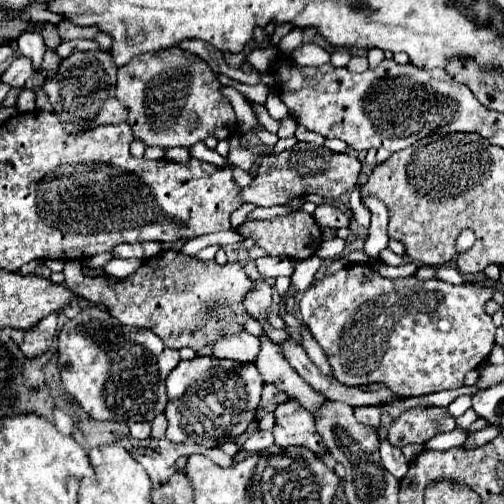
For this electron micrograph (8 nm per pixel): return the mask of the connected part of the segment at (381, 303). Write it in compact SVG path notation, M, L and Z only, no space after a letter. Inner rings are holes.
M347 264L337 274L327 276L327 278L323 278L319 282L313 282L311 288L307 292L303 292L303 296L299 300L299 314L301 314L301 320L309 326L311 334L315 336L319 346L325 350L327 360L329 360L329 364L333 368L333 374L335 374L335 378L341 384L361 386L361 384L383 382L397 396L425 396L425 394L431 394L431 392L451 390L451 388L463 386L465 384L465 376L487 360L491 348L495 346L495 324L493 324L491 316L485 312L485 306L487 306L489 300L493 300L493 294L495 294L495 290L491 286L481 286L481 284L473 284L473 282L467 282L467 284L447 284L447 282L441 282L441 280L435 280L435 278L421 282L415 276L389 280L389 278L383 278L379 272L375 272L371 268L371 264Z

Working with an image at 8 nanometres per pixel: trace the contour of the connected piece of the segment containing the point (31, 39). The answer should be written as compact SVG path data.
M23 32L23 34L17 38L17 44L19 44L21 54L27 56L27 58L31 58L31 60L33 60L33 66L39 70L39 64L41 64L43 54L45 54L43 36L41 36L41 34L33 34L33 32Z

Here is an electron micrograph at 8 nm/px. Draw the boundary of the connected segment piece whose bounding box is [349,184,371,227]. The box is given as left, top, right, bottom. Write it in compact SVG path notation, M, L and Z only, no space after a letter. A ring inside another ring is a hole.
M356 184L350 195L350 208L357 224L364 227L368 227L370 225L371 214L361 202L360 190L361 185Z

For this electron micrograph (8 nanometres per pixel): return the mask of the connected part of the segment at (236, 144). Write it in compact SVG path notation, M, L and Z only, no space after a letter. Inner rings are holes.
M233 136L229 142L231 142L231 148L229 148L227 160L231 164L235 164L235 166L241 166L243 170L249 170L253 166L253 162L255 162L257 156L241 144L241 138L239 136Z

